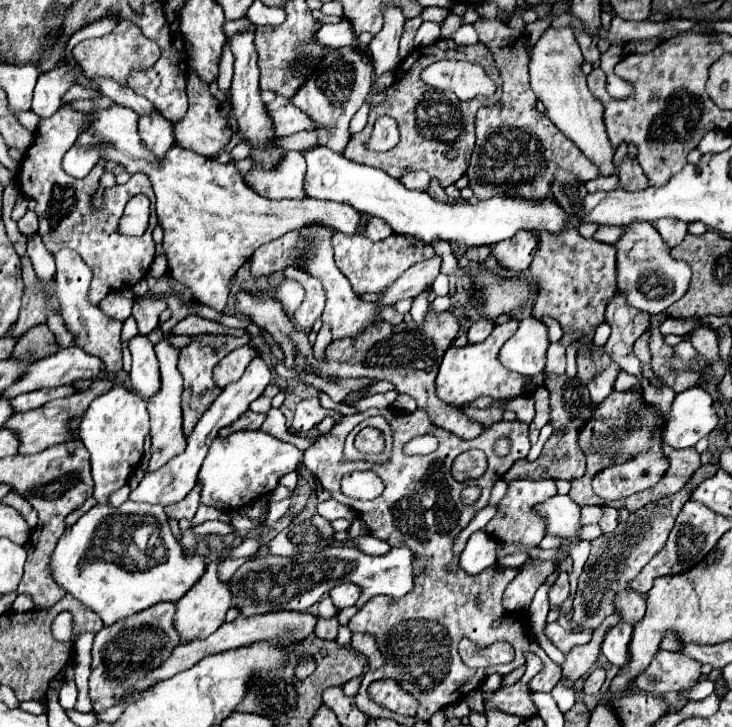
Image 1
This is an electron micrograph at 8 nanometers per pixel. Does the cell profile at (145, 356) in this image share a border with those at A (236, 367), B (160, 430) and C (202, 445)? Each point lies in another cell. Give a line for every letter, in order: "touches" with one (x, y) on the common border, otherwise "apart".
A: apart
B: touches (159, 372)
C: apart

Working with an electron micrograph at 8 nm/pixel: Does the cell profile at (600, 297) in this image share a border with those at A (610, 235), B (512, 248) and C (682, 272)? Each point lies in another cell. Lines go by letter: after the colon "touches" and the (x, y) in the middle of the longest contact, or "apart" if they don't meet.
A: touches (601, 242)
B: touches (535, 252)
C: touches (615, 267)

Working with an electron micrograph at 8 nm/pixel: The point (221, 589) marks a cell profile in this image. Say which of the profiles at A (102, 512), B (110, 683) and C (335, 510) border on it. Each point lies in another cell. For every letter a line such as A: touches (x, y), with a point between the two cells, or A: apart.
A: touches (193, 586)
B: touches (174, 625)
C: apart

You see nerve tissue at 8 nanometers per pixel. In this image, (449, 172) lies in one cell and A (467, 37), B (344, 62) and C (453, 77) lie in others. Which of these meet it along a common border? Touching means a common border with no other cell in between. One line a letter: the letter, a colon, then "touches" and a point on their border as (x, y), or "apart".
A: touches (463, 46)
B: touches (347, 144)
C: touches (451, 90)

